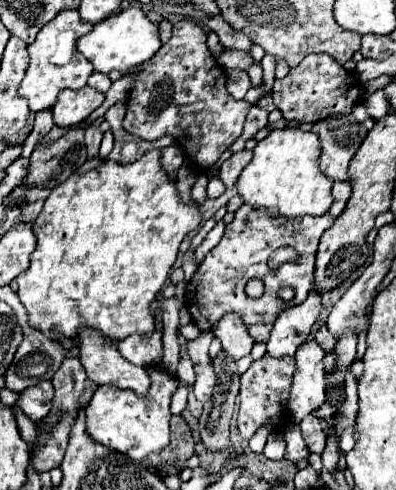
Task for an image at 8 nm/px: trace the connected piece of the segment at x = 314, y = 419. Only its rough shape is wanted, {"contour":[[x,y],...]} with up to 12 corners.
{"contour":[[312,412],[298,422],[310,452],[320,454],[326,446],[318,416]]}

